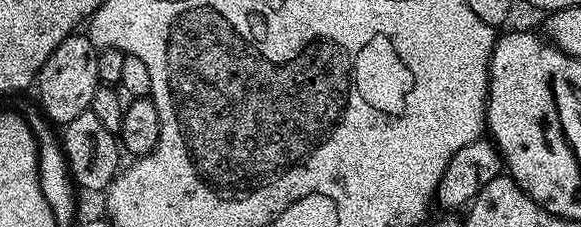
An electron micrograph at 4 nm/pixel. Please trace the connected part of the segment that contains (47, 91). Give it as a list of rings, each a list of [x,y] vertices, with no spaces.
[[[74,33],[68,35],[41,66],[41,72],[35,80],[35,91],[41,94],[37,94],[39,102],[51,124],[70,123],[79,117],[79,113],[90,110],[92,98],[101,83],[97,52],[98,48],[89,40],[88,34]]]

